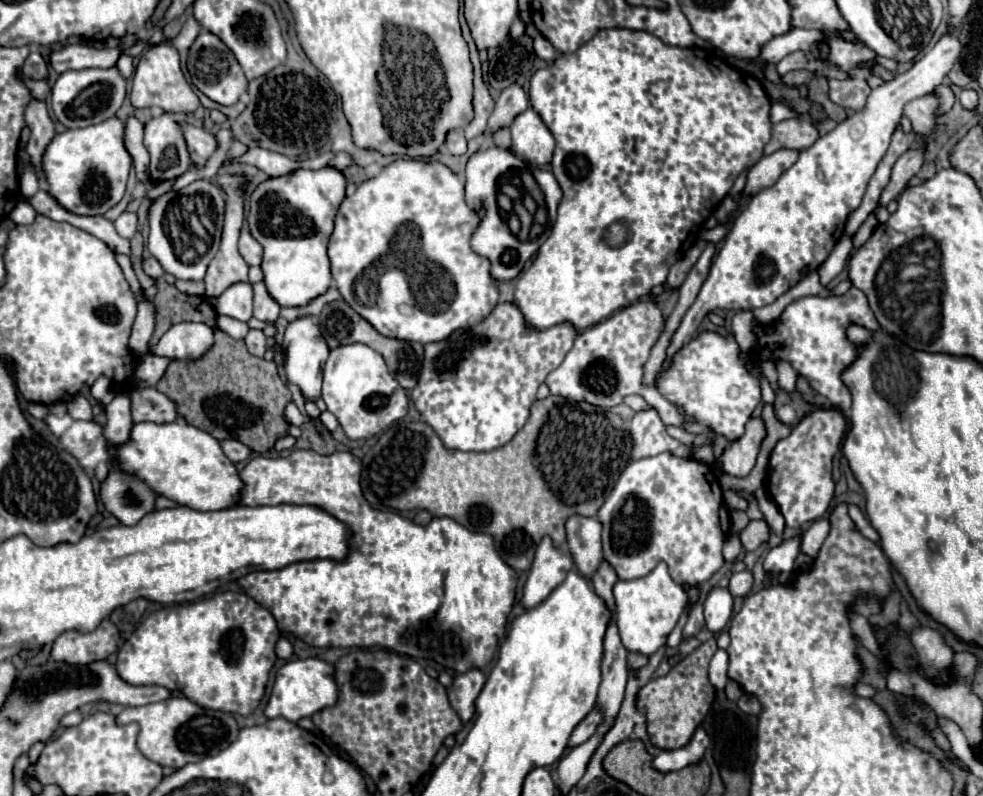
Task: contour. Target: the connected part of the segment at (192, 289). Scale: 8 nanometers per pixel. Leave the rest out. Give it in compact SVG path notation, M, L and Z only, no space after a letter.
M176 281L176 288L185 294L188 295L199 295L203 296L205 295L205 284L204 281Z

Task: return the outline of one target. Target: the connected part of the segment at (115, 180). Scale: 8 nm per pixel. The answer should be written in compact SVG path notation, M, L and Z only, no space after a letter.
M114 116L94 126L56 134L46 148L42 166L50 194L66 210L82 216L102 216L122 200L132 166L132 156L124 146L124 122Z

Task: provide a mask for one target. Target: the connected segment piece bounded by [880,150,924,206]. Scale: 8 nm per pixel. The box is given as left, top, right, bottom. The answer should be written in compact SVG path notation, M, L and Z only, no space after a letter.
M908 150L898 158L898 162L892 168L892 178L890 178L888 186L882 190L880 206L888 206L888 202L892 202L900 196L902 188L908 186L908 180L920 172L922 162L924 162L922 150Z

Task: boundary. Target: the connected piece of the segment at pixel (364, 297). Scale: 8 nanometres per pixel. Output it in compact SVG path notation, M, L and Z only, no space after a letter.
M400 158L388 164L378 176L362 182L338 208L328 256L342 298L382 336L406 342L440 342L456 330L476 326L500 298L500 282L490 274L492 264L470 248L470 238L482 218L482 208L474 210L466 204L462 178L442 162Z

